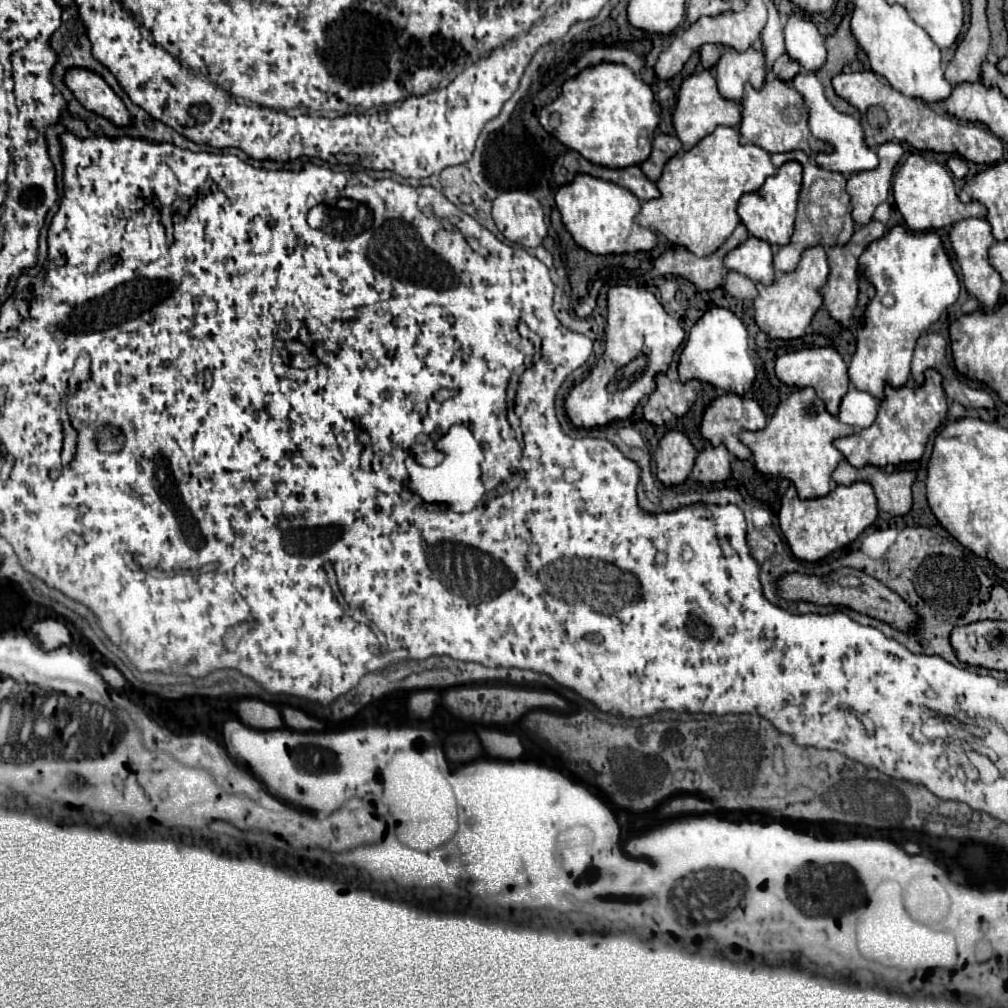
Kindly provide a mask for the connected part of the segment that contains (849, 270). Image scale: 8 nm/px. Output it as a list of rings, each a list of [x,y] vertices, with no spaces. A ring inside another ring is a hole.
[[[871,219],[867,225],[863,225],[863,227],[859,227],[855,233],[853,233],[853,237],[849,239],[849,243],[845,243],[845,245],[833,245],[833,247],[825,247],[825,251],[827,251],[827,257],[829,257],[829,279],[827,279],[827,285],[823,287],[823,297],[825,297],[825,307],[827,307],[827,311],[831,313],[831,317],[833,319],[837,319],[841,325],[849,325],[851,323],[851,319],[853,319],[853,311],[855,311],[855,305],[857,305],[857,293],[859,293],[859,281],[857,281],[857,259],[859,259],[859,255],[865,251],[865,247],[871,243],[871,241],[875,241],[875,239],[879,239],[879,237],[883,237],[885,235],[885,225],[883,223],[879,223],[879,221],[875,221],[875,219]]]

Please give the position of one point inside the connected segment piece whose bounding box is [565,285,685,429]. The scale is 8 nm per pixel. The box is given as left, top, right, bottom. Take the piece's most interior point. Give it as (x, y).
(641, 336)

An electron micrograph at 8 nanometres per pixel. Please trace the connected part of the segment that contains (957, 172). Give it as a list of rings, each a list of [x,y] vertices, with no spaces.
[[[951,156],[947,165],[949,165],[949,169],[953,171],[953,175],[955,175],[955,177],[959,177],[959,179],[963,179],[963,177],[968,173],[967,163],[965,163],[963,158],[959,156]]]

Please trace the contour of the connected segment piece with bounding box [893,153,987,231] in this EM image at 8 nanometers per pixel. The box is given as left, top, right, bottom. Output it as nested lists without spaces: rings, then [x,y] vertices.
[[[909,155],[905,163],[897,169],[895,179],[893,179],[893,197],[895,205],[901,211],[905,225],[911,231],[931,231],[931,229],[941,229],[947,225],[953,225],[961,219],[969,217],[987,217],[985,205],[979,209],[979,201],[973,203],[961,203],[955,191],[955,183],[947,167],[943,167],[937,161],[925,159],[923,155]]]

